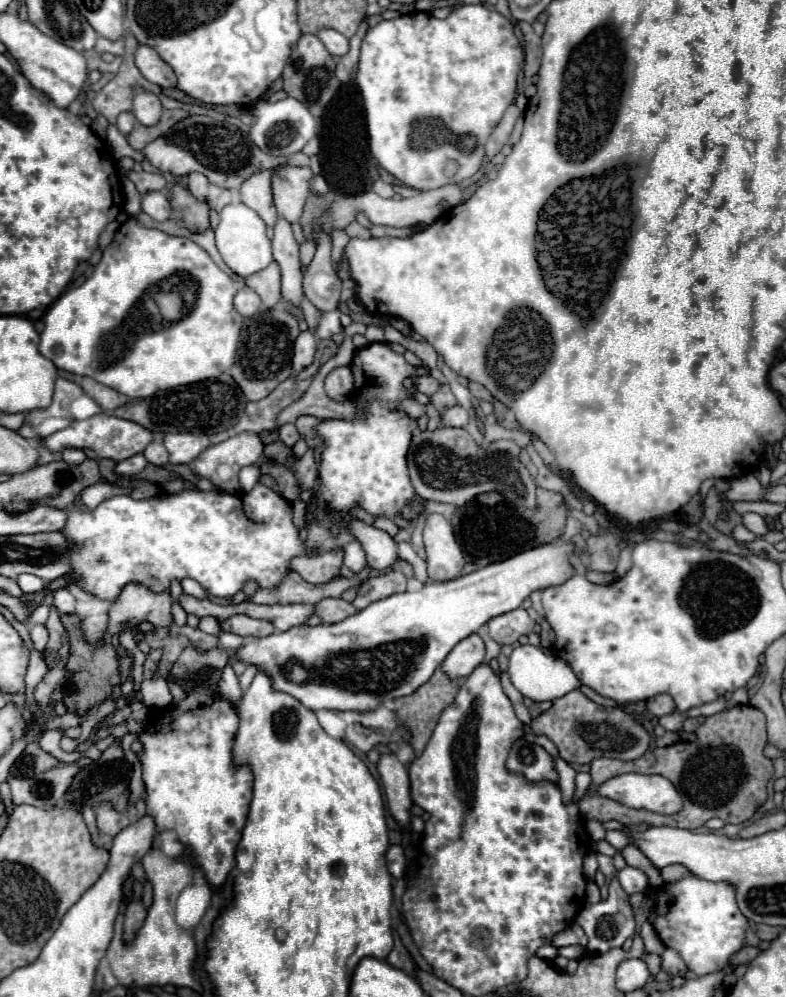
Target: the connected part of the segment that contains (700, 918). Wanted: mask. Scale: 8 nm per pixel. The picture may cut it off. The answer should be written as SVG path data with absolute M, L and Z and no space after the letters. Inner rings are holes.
M689 875L679 883L661 887L659 905L669 905L667 915L659 915L655 921L655 931L659 939L681 953L683 961L699 977L707 973L721 971L729 957L743 947L747 919L735 903L735 889L729 883L707 883Z

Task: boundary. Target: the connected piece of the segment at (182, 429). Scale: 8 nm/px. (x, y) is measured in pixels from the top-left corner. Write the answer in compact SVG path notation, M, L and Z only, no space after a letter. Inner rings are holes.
M223 373L219 379L213 381L201 381L193 383L187 387L179 387L173 391L161 391L149 399L139 399L131 401L115 411L117 417L135 421L143 425L145 429L157 433L159 437L165 433L203 433L203 435L213 435L219 431L231 429L243 415L245 399L239 389L239 385Z

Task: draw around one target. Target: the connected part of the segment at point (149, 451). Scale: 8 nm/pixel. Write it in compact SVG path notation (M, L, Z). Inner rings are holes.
M159 439L151 441L151 443L147 445L147 449L143 451L143 455L145 455L145 459L147 459L149 463L153 463L153 465L167 465L167 463L169 463L167 449L163 447L163 443L161 443Z

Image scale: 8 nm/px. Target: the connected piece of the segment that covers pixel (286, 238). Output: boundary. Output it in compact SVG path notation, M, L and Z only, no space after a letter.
M279 219L275 225L273 237L273 257L281 269L281 297L291 303L293 307L301 307L303 301L303 275L301 275L301 259L299 259L299 245L293 237L291 223Z

